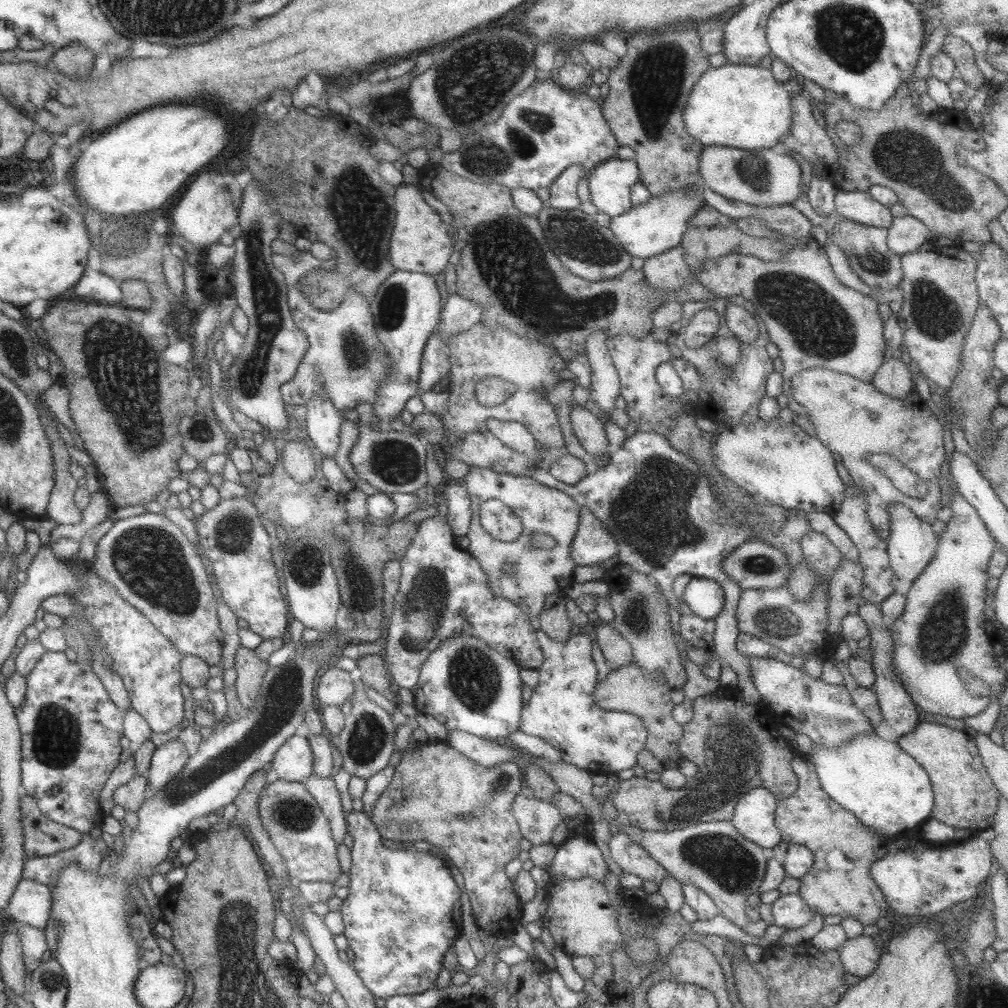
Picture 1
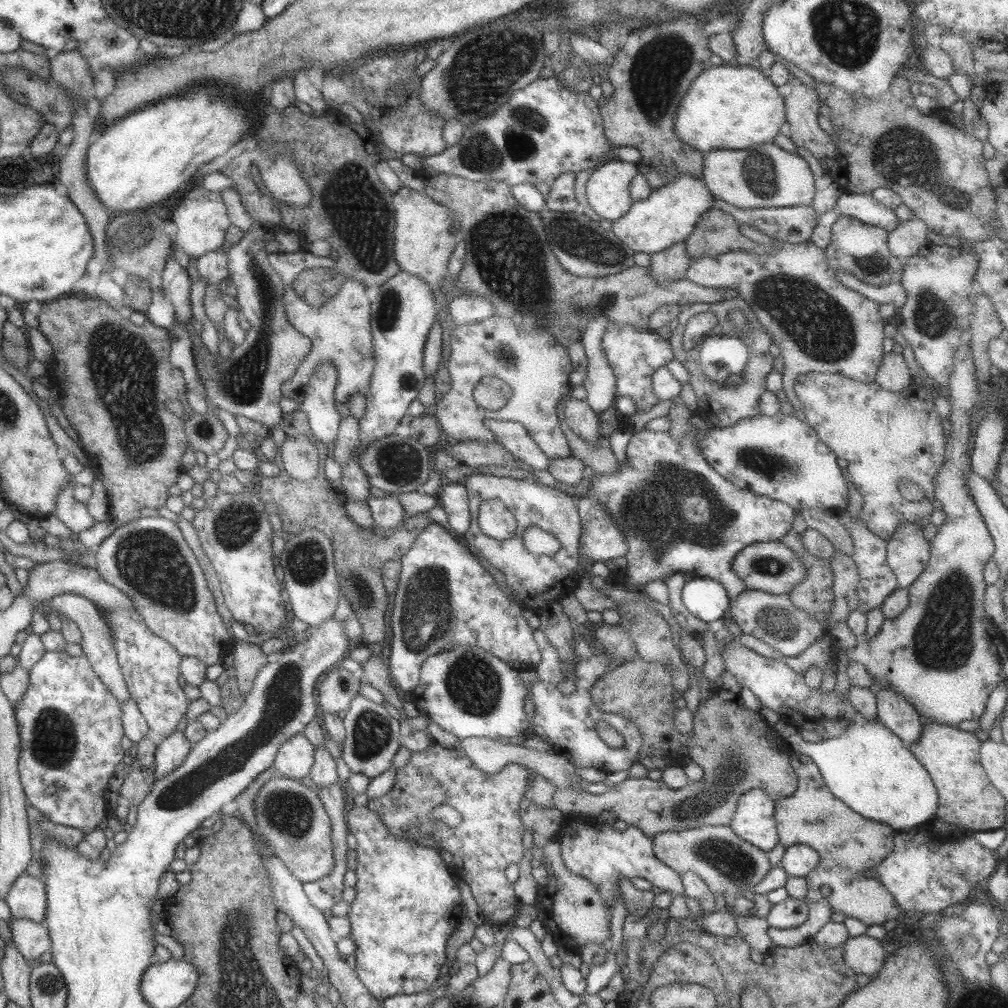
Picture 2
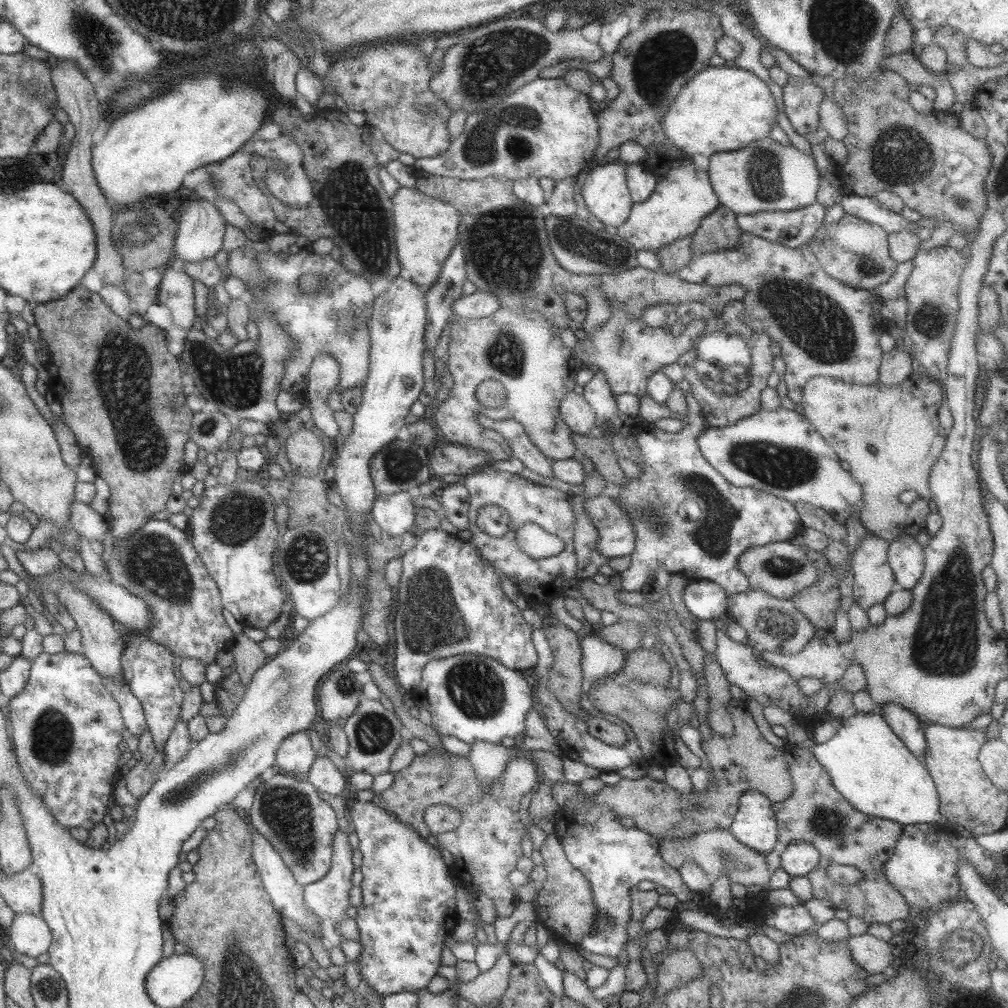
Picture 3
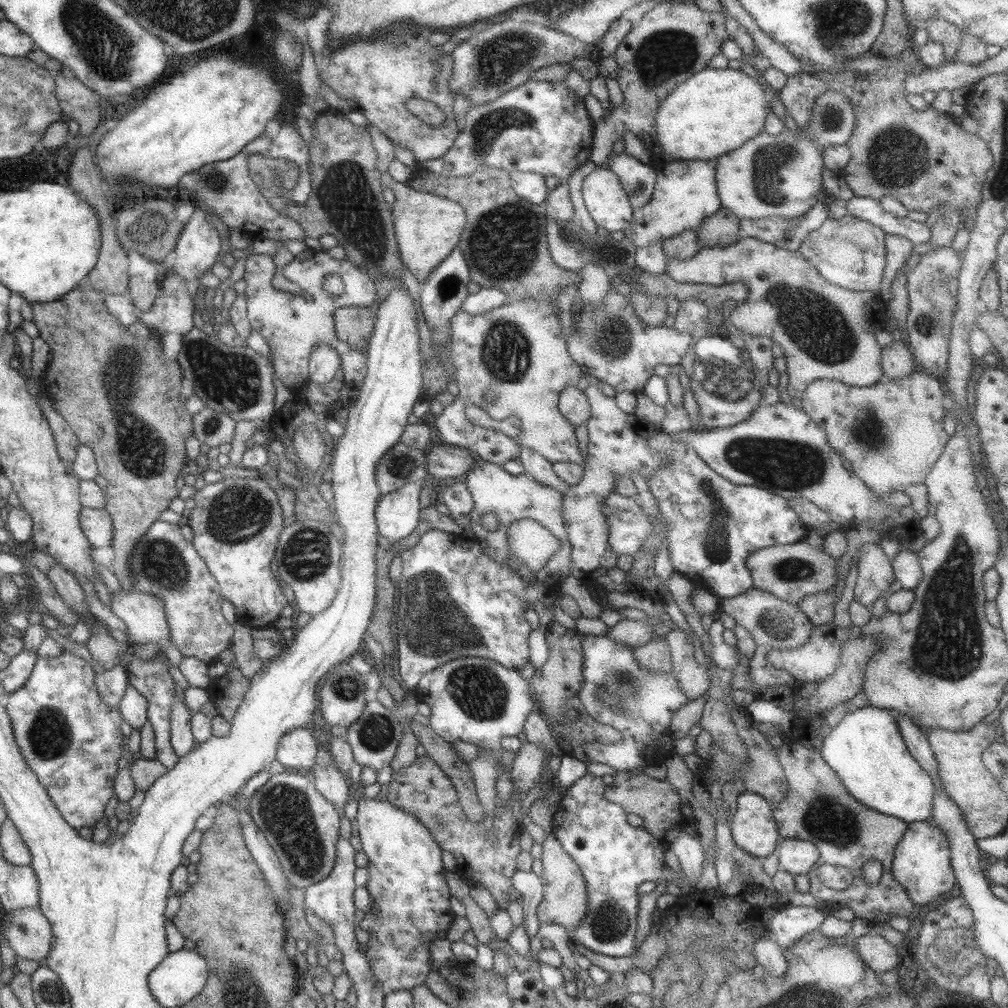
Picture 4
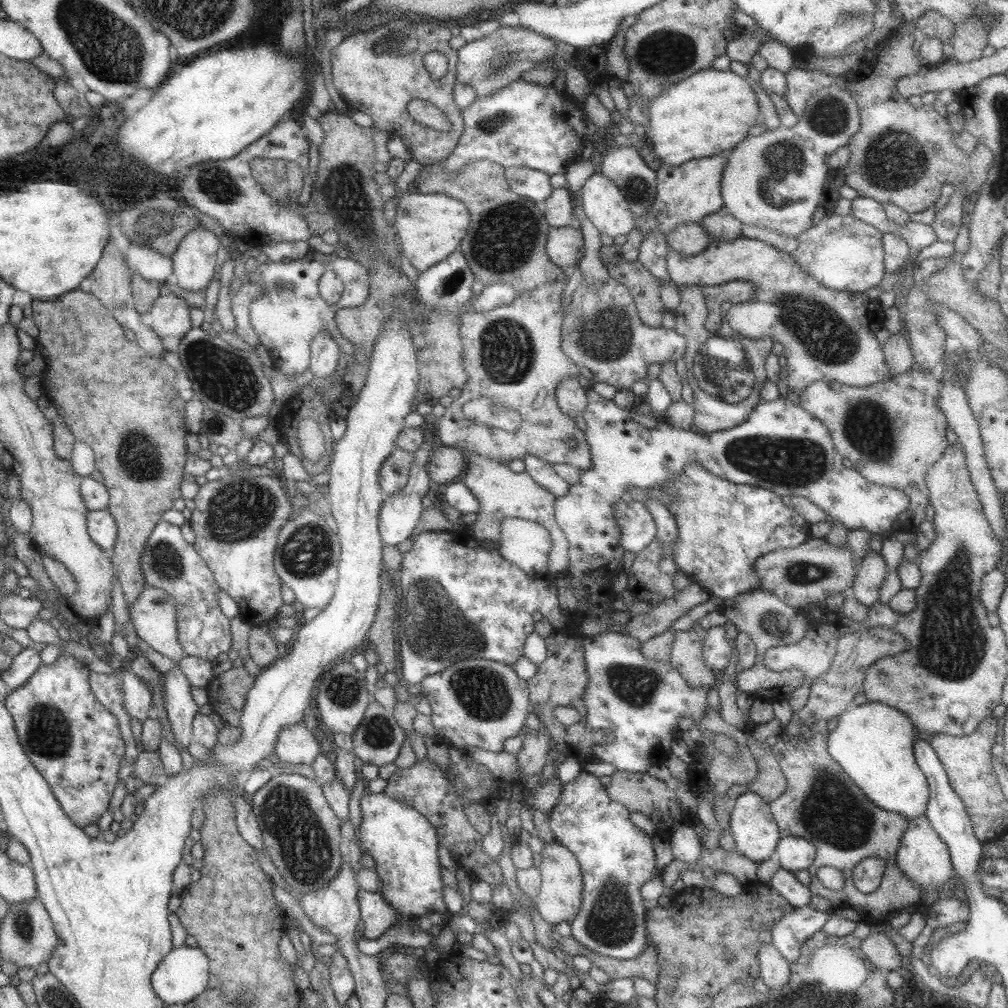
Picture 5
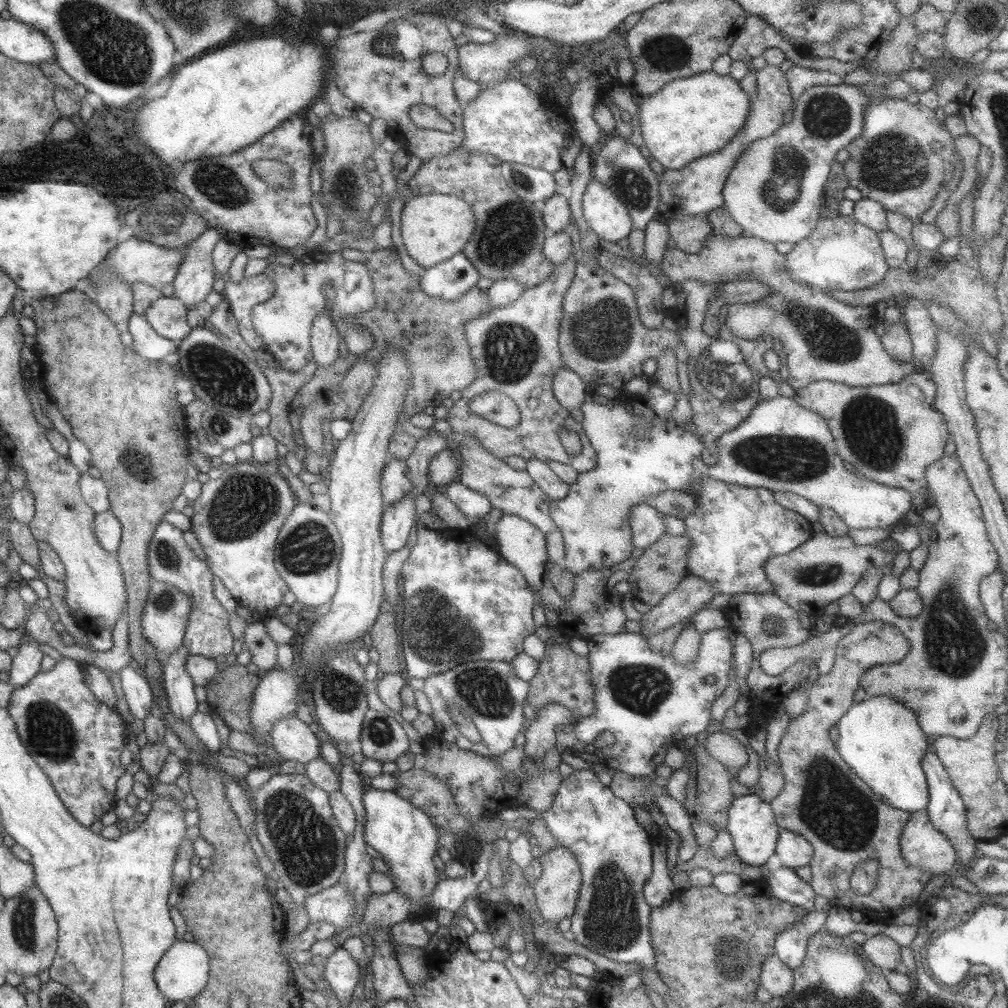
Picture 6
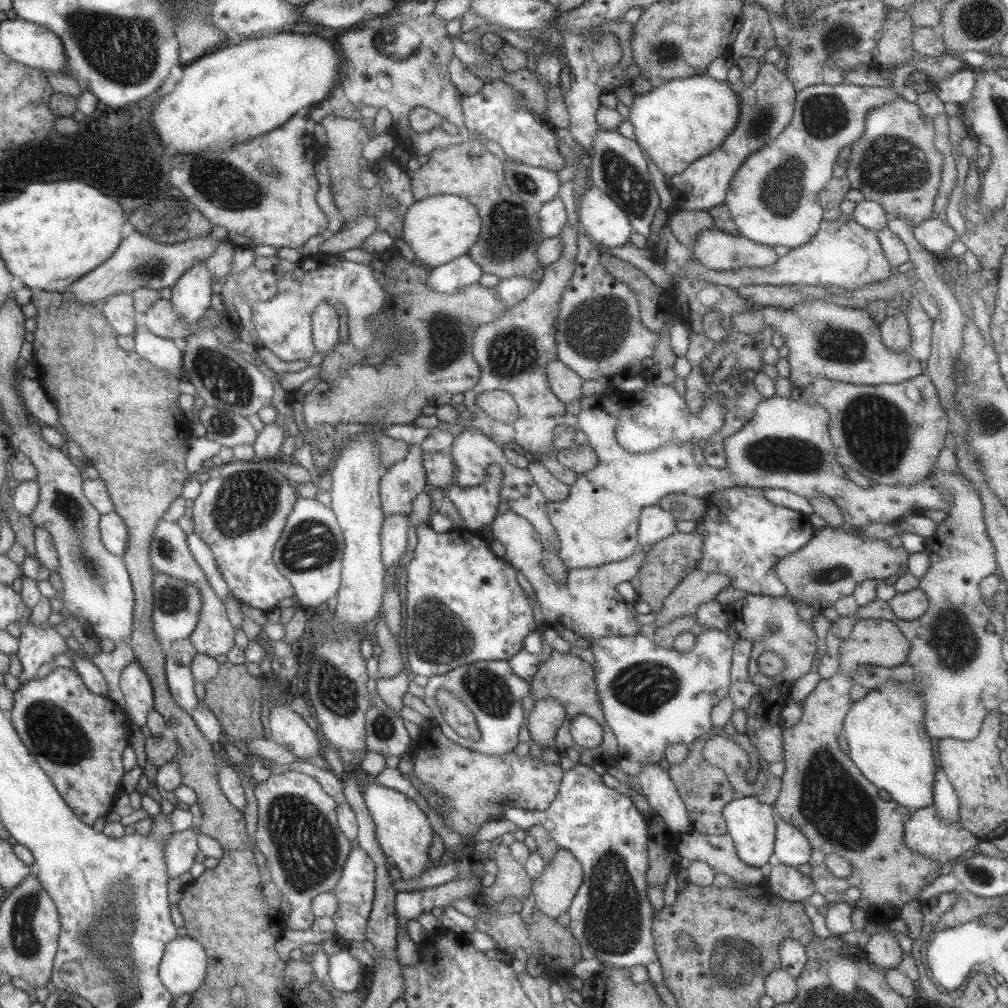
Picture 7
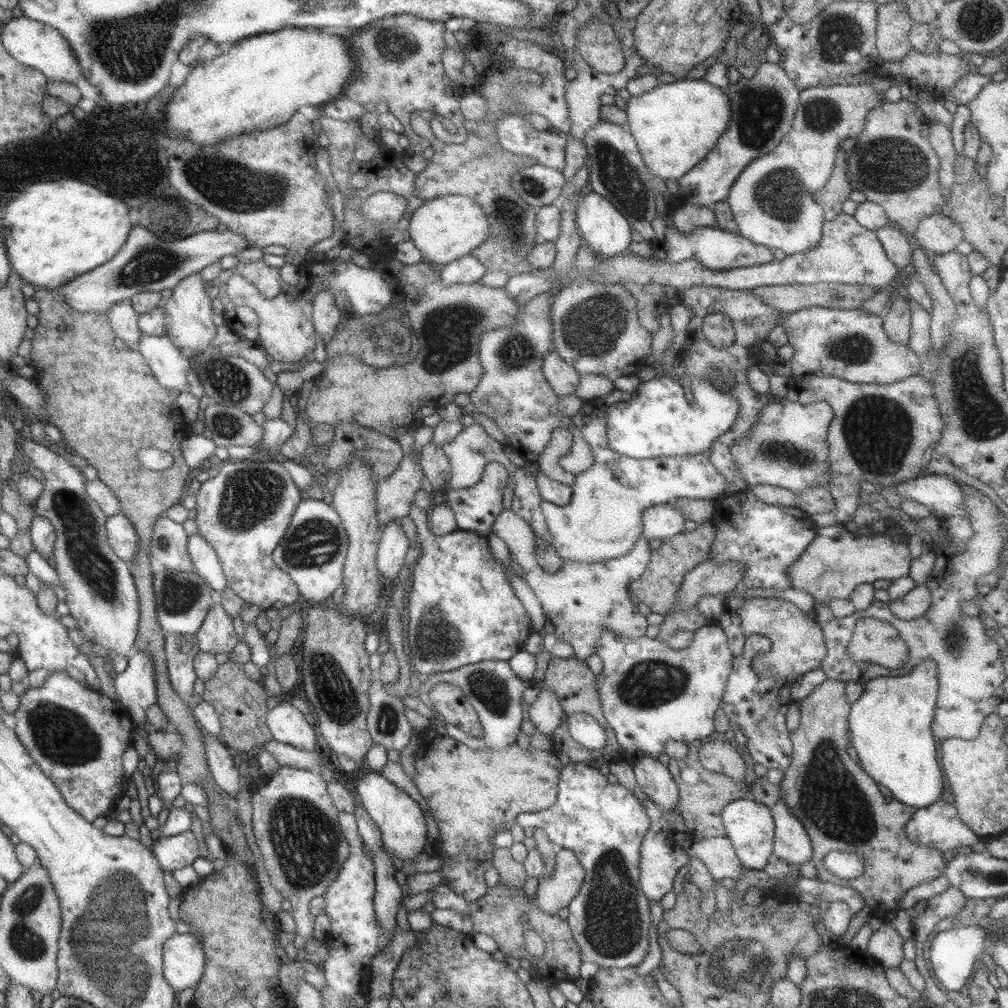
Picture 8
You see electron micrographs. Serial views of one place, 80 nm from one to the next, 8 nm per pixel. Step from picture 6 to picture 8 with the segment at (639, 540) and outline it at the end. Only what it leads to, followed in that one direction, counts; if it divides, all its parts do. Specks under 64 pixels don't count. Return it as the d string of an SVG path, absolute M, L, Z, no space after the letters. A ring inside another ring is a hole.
M670 503L656 504L642 512L642 536L645 540L668 539L683 531L685 518Z

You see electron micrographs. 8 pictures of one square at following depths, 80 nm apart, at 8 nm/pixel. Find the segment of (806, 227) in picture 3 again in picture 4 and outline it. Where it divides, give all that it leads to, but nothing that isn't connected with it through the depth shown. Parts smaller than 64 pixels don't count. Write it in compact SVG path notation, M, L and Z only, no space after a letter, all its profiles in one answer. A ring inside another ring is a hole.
M821 200L815 202L801 216L792 219L765 217L758 219L738 219L739 235L753 237L779 248L797 251L801 241L817 230L827 218L828 206Z

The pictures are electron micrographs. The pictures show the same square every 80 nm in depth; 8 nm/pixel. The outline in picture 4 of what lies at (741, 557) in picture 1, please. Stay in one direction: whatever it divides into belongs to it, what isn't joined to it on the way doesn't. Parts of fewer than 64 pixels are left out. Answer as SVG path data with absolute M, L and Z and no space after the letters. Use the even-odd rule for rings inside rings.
M803 540L797 541L791 544L774 544L765 548L759 548L749 553L749 556L745 558L745 568L751 575L753 581L753 587L775 596L779 600L791 604L797 604L799 599L802 599L806 594L821 592L822 590L834 588L835 581L837 578L835 568L835 561L839 558L833 558L829 556L822 546L811 546Z

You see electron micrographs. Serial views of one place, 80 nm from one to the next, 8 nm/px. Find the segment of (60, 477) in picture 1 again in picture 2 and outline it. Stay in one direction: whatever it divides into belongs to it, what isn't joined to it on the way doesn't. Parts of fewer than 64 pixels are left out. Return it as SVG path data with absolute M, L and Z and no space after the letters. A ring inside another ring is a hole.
M72 478L66 482L66 485L56 494L54 509L52 510L52 514L63 522L73 535L95 523L89 516L86 505L73 498L74 485Z

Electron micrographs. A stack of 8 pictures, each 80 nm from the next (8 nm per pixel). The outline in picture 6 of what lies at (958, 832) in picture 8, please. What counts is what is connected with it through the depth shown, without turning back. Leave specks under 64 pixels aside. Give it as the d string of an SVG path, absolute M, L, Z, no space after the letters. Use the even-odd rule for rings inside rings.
M926 809L910 814L900 836L900 848L909 866L931 875L947 875L957 857L947 837L929 823Z

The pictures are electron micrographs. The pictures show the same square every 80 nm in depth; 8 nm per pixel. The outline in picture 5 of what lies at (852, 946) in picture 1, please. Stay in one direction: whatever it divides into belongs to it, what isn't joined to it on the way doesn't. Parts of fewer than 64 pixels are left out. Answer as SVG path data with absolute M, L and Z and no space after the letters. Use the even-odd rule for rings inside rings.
M883 932L869 933L864 939L860 940L860 949L863 951L863 958L879 970L899 969L901 964L900 954Z

